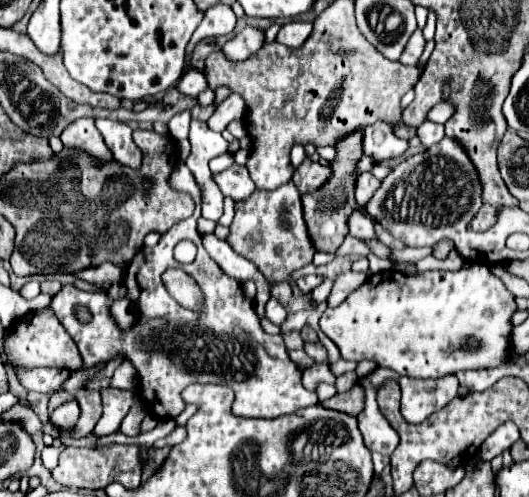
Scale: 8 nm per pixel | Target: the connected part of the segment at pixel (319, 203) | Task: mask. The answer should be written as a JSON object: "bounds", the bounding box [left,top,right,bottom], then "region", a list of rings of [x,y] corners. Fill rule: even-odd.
{"bounds":[302,130,366,252],"region":[[[354,130],[354,134],[340,138],[334,144],[334,148],[336,148],[336,158],[330,162],[332,176],[316,192],[302,194],[304,216],[306,216],[310,238],[316,246],[316,250],[322,250],[322,252],[336,252],[338,250],[338,246],[342,244],[342,240],[348,234],[346,218],[350,218],[350,214],[354,210],[360,210],[362,214],[366,214],[366,210],[354,200],[354,186],[356,186],[356,176],[358,176],[356,164],[362,158],[362,130]]]}

